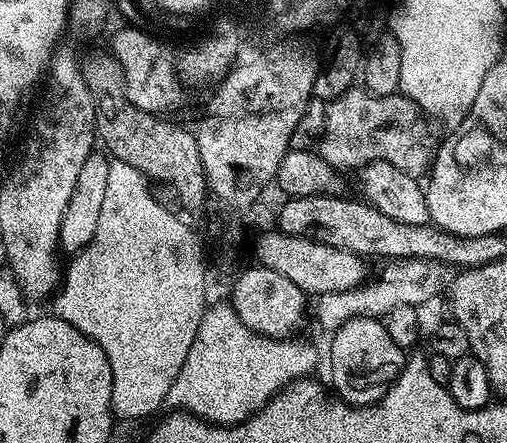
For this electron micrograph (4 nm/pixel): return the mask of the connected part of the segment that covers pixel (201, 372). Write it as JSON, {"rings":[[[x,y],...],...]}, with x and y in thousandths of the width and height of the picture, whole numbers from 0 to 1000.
{"rings":[[[410,691],[381,788],[373,788],[373,806],[365,806],[365,824],[357,824],[357,842],[349,842],[349,860],[333,878],[327,916],[426,959],[479,955],[493,937],[505,937],[548,883],[619,840],[613,835],[629,819],[627,797],[606,774],[574,772],[582,770],[560,772],[556,781],[464,783],[462,752],[448,747],[440,756],[438,698]]]}

